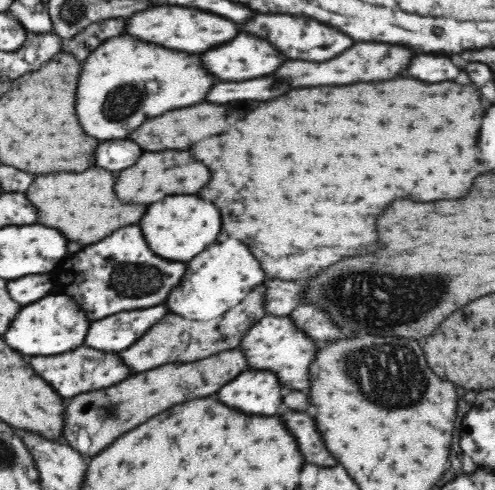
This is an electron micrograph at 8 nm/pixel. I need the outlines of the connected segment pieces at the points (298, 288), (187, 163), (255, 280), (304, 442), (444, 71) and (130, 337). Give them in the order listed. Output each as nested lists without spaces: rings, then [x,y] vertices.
[[[268,280],[266,288],[268,288],[268,294],[264,296],[266,310],[270,314],[292,314],[292,310],[302,304],[302,296],[304,296],[302,290],[306,288],[306,284]]]
[[[164,150],[146,152],[134,166],[122,170],[116,180],[116,196],[122,202],[144,202],[154,204],[170,194],[198,194],[210,182],[208,168],[192,158],[186,150]]]
[[[226,240],[208,246],[208,250],[200,252],[196,258],[188,262],[188,274],[184,274],[184,282],[180,282],[180,286],[166,300],[166,306],[170,308],[170,312],[182,318],[210,320],[242,302],[246,294],[262,282],[264,272],[258,260],[248,250],[248,246],[240,240]]]
[[[286,412],[284,420],[292,434],[298,440],[300,452],[306,456],[306,462],[318,464],[318,466],[336,466],[338,462],[332,458],[332,454],[326,450],[324,440],[316,428],[316,422],[312,416],[302,412]]]
[[[418,56],[408,68],[408,76],[424,82],[444,82],[458,76],[458,68],[446,56]]]
[[[152,306],[148,310],[130,310],[116,313],[102,318],[98,322],[92,322],[86,346],[106,352],[120,352],[132,346],[144,332],[160,322],[160,318],[166,314],[166,306]]]

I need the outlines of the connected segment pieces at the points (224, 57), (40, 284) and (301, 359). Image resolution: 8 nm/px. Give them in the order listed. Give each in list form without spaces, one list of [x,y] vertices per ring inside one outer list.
[[[240,32],[234,40],[230,40],[228,44],[216,48],[216,50],[208,50],[202,54],[202,62],[208,68],[210,74],[214,74],[220,80],[226,82],[240,82],[240,80],[250,80],[250,78],[260,78],[260,76],[270,76],[272,72],[276,72],[284,62],[284,54],[280,54],[268,40],[260,40],[252,34]]]
[[[50,274],[24,276],[20,280],[8,282],[8,290],[10,290],[10,296],[18,304],[32,304],[32,302],[48,296],[50,290],[54,291],[53,280],[50,278]]]
[[[263,316],[258,324],[252,326],[252,332],[246,338],[242,338],[238,347],[244,351],[252,368],[272,370],[280,378],[282,386],[292,390],[310,388],[308,366],[314,362],[318,348],[312,342],[312,338],[308,338],[302,330],[298,330],[288,316]]]

